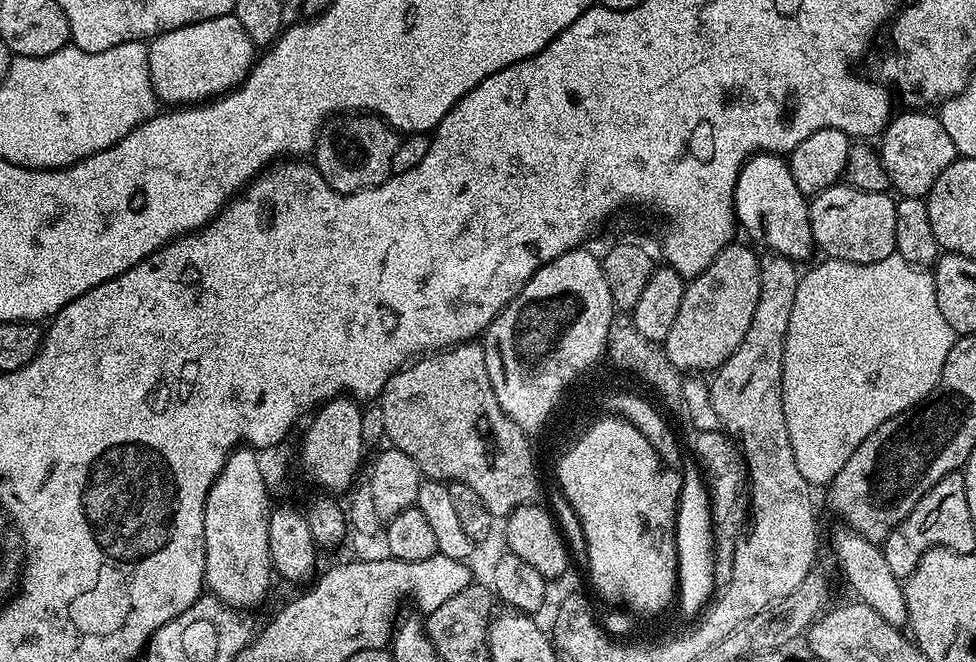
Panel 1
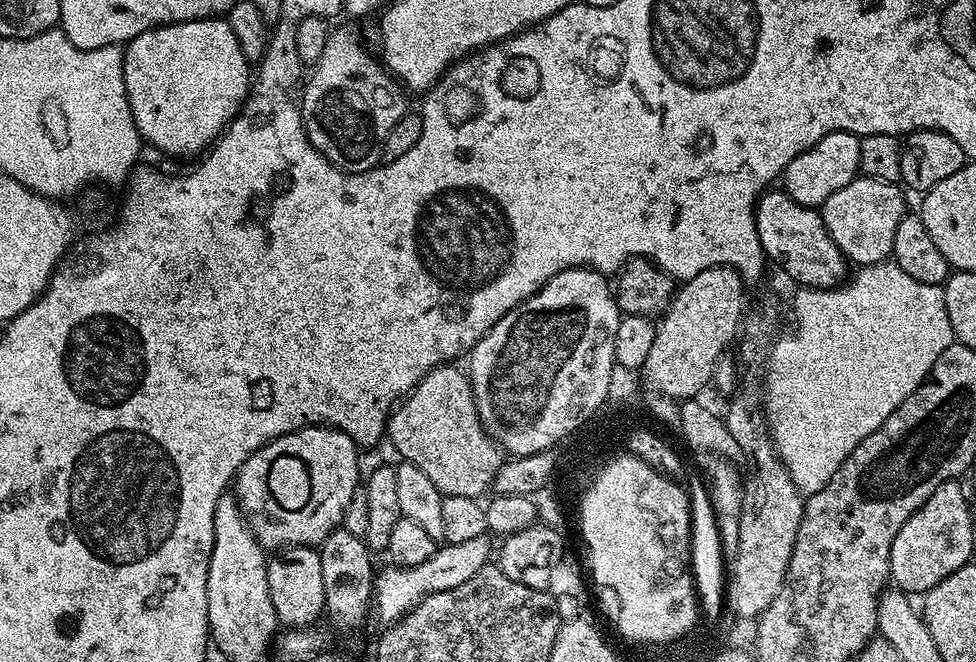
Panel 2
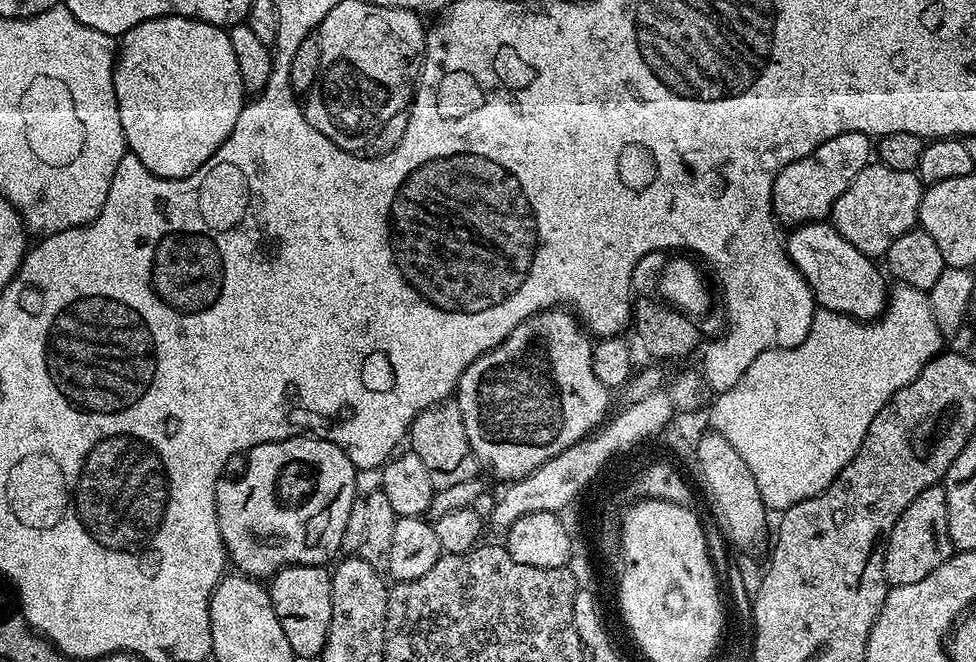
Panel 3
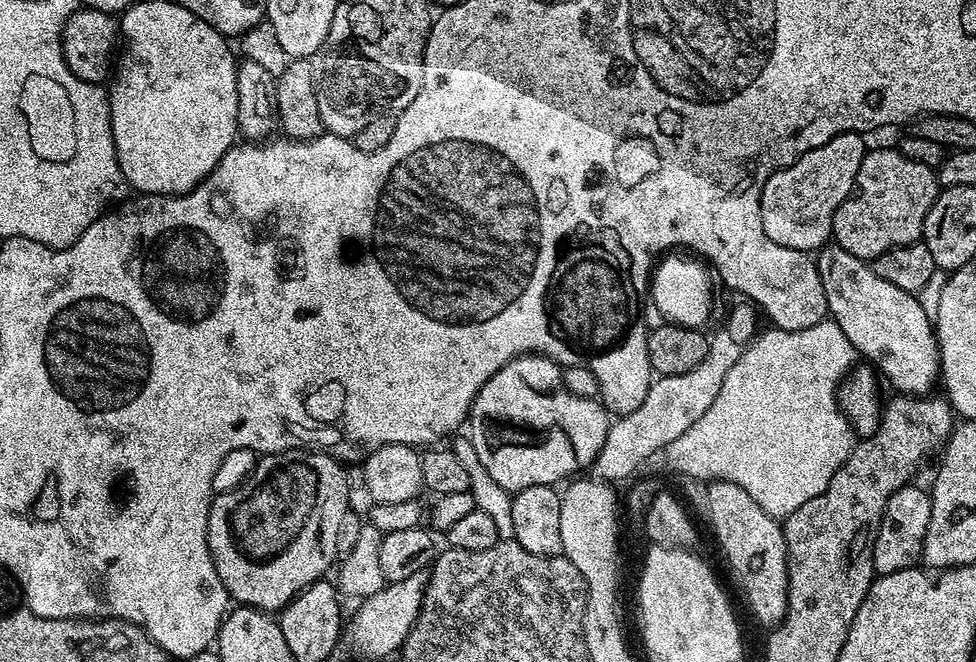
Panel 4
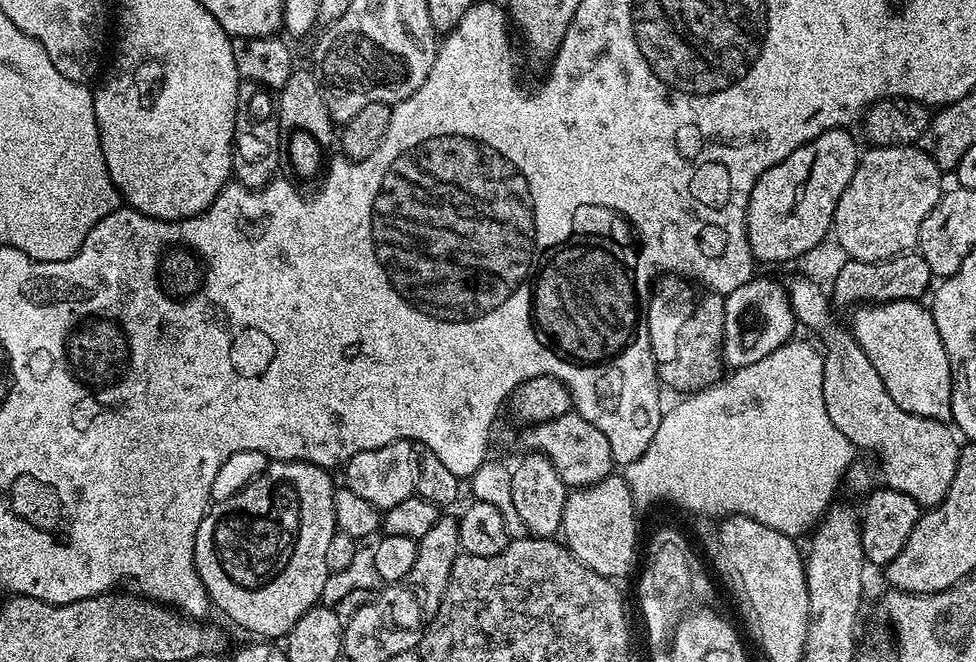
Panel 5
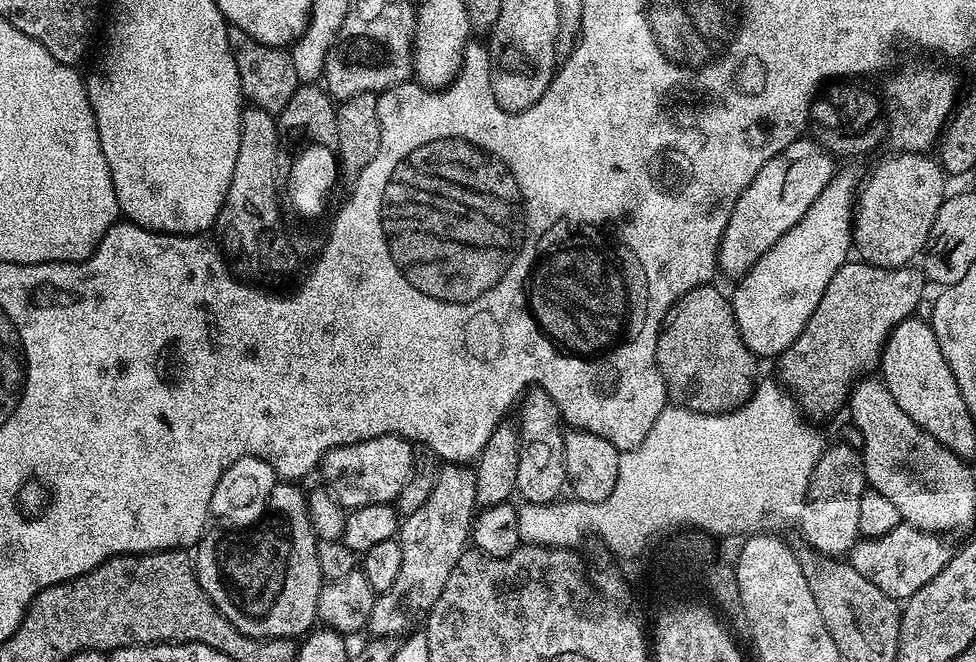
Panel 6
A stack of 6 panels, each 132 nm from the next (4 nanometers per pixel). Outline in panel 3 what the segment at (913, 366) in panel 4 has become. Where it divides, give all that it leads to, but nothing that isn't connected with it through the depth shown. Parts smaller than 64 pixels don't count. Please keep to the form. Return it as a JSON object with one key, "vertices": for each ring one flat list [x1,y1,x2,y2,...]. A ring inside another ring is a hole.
{"vertices":[[828,222,797,224,786,236,786,247,792,264,806,278,817,305,831,312,845,312,856,320,869,322,883,314,890,295,889,285,884,285,885,273,876,269,877,261,863,256,837,228]]}

